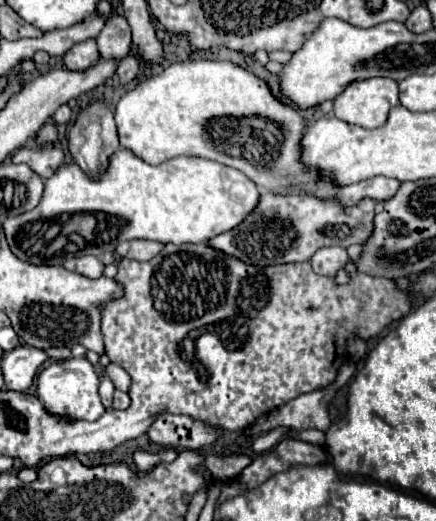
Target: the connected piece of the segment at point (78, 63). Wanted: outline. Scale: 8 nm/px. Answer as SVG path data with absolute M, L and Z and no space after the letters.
M86 40L82 44L76 44L64 56L66 68L74 70L74 72L84 72L84 70L92 68L98 60L100 60L100 52L96 46L96 40Z

